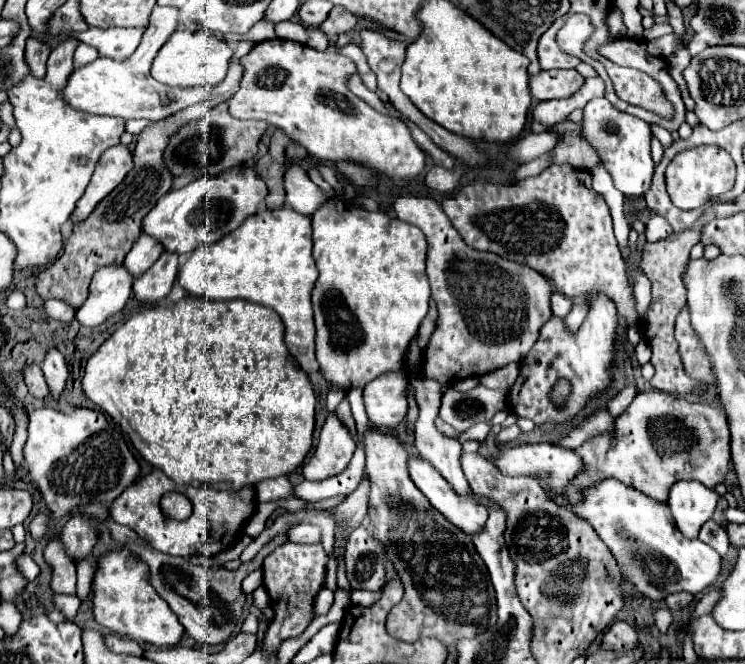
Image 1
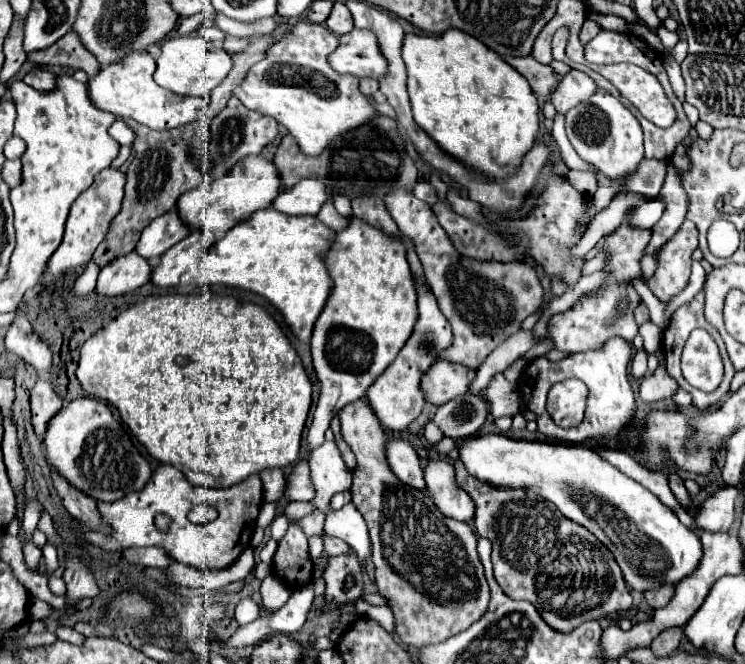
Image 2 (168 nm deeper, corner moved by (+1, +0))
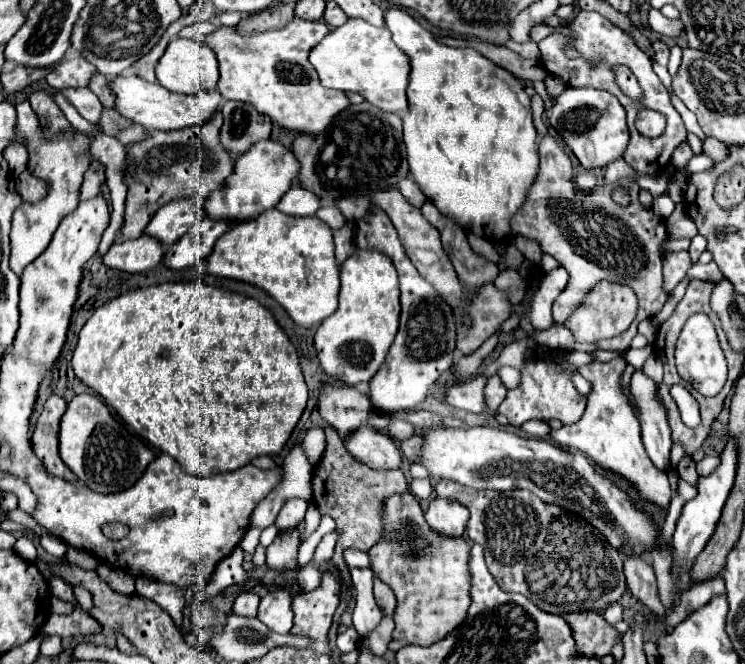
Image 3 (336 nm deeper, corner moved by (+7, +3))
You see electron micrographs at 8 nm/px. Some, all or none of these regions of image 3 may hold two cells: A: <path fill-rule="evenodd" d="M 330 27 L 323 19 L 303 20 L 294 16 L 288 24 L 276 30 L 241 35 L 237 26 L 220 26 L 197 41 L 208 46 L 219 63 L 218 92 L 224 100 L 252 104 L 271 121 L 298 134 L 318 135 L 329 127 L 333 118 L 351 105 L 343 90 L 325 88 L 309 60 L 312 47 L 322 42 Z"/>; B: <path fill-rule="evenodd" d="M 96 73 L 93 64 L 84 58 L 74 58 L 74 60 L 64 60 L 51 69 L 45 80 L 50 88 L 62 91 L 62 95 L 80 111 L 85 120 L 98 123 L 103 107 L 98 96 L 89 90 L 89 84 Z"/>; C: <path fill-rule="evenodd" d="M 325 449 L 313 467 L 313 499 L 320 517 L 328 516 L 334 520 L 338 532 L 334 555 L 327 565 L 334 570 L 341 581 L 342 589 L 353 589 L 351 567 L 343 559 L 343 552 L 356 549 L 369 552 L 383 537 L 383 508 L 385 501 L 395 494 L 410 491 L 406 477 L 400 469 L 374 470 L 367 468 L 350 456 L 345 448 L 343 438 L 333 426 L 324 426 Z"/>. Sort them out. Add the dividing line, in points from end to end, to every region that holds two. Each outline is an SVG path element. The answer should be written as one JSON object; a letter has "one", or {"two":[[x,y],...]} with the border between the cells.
{"A":"one","B":{"two":[[88,87],[68,87],[60,90]]},"C":"one"}

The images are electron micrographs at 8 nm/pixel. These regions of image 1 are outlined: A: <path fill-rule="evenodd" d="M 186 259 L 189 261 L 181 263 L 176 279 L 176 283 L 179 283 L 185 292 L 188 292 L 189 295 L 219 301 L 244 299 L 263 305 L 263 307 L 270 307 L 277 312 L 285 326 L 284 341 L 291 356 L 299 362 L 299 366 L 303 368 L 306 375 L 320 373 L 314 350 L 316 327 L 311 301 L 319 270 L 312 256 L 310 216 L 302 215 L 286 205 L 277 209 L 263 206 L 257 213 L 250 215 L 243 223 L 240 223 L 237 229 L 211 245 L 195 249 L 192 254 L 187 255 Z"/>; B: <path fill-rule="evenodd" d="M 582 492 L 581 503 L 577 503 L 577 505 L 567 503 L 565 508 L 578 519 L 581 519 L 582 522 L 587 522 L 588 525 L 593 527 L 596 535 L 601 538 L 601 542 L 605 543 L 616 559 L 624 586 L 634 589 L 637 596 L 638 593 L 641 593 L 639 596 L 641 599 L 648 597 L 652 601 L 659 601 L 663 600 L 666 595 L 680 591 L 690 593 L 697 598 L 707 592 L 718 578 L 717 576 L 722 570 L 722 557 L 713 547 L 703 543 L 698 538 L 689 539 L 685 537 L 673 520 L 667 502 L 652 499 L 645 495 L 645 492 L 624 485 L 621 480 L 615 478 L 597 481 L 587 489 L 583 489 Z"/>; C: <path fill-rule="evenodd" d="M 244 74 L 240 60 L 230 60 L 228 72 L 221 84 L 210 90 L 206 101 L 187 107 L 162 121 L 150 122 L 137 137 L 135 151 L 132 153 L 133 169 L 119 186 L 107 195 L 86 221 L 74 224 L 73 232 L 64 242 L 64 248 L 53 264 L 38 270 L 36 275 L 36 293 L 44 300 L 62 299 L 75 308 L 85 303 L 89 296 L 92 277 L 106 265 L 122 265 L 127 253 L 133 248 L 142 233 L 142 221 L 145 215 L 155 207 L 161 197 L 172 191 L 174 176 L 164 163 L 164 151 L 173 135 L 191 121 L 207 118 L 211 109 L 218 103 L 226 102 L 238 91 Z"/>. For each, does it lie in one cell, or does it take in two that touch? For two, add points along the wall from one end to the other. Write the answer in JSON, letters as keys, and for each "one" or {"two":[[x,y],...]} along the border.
{"A":"one","B":"one","C":"one"}

